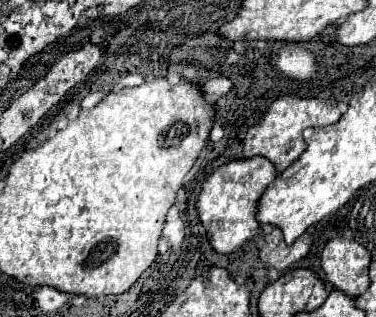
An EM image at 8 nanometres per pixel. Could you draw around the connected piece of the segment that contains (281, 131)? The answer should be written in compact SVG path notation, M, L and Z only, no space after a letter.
M280 96L272 106L268 108L266 116L248 130L244 140L244 156L264 156L268 158L278 172L286 170L304 150L306 142L302 138L302 132L308 126L326 126L340 120L340 110L334 100L330 98L298 98L298 96Z

